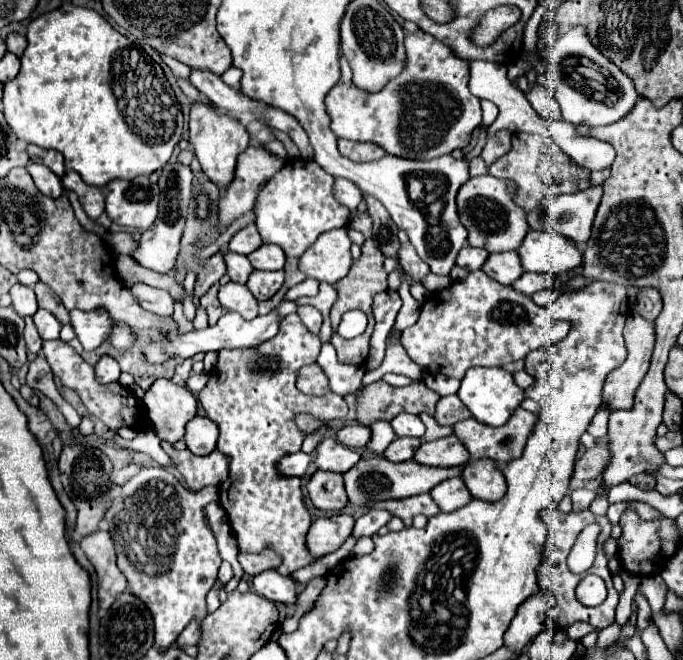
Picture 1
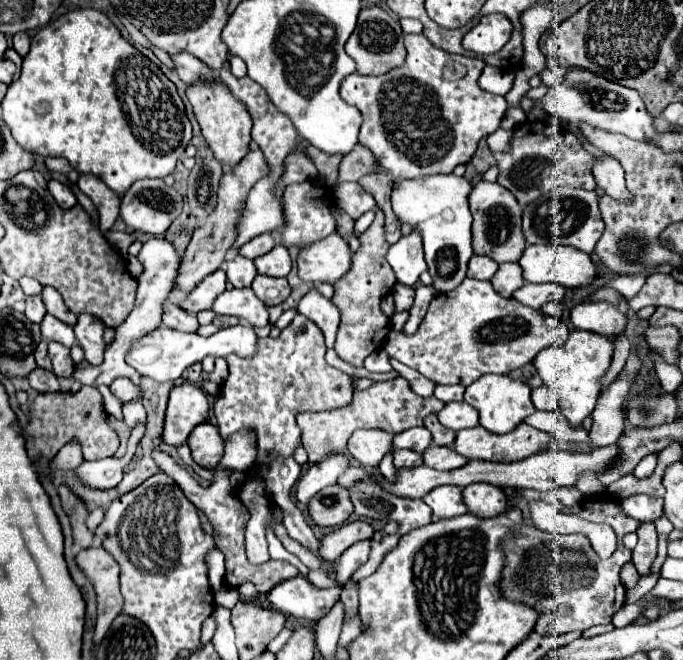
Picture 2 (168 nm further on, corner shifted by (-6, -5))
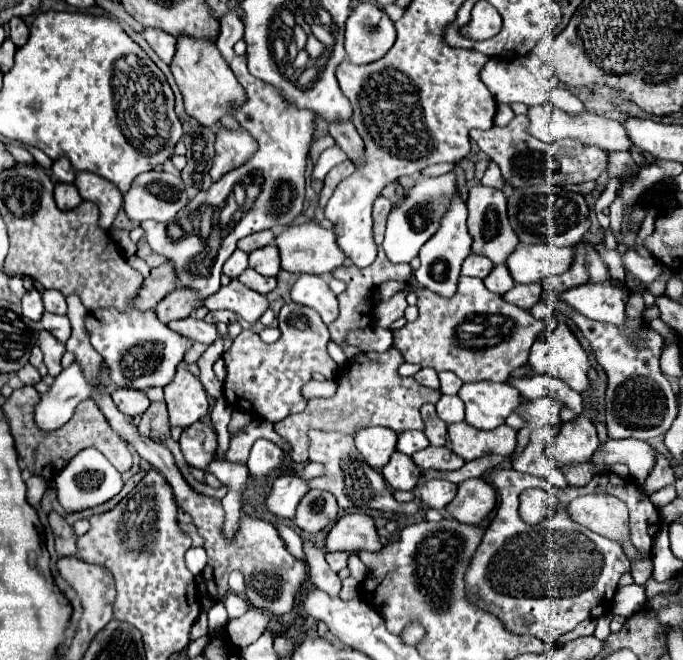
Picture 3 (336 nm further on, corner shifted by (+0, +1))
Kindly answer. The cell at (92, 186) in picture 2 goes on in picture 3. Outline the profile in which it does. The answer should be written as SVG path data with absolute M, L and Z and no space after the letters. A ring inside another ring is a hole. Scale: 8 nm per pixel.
M88 171L76 173L74 185L82 199L92 201L100 209L100 225L102 229L110 229L120 207L122 207L122 193L116 189L116 185L108 183L104 177Z

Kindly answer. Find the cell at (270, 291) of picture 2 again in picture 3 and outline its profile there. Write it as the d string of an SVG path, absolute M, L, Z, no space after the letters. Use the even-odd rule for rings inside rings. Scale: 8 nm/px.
M246 269L246 271L238 277L238 281L244 283L246 287L250 287L250 289L262 293L262 295L270 293L270 291L276 287L276 279L274 279L274 277L264 277L264 275L256 273L254 269Z

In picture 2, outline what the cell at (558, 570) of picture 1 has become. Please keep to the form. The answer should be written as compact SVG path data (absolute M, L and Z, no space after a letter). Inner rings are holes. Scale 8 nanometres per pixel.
M522 489L520 507L524 515L524 525L502 543L502 549L510 549L506 551L506 567L502 571L502 587L506 591L506 597L522 601L540 613L534 627L540 635L562 635L568 631L584 631L592 625L612 623L614 613L624 605L626 599L626 591L620 583L618 573L620 567L630 561L630 551L622 545L622 537L636 531L640 523L624 517L620 505L614 501L612 495L608 495L608 499L592 497L590 501L580 503L576 511L580 511L582 519L608 523L618 537L618 549L614 551L614 555L600 563L584 535L552 535L534 527L532 519L528 519L526 513L526 509L530 509L526 499L534 501L536 497L544 495L534 489ZM560 543L572 543L572 547L564 549Z

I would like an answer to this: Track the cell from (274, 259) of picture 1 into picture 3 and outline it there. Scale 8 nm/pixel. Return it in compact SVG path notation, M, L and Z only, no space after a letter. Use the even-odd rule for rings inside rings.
M266 245L262 249L256 249L254 253L250 253L248 257L248 265L258 271L260 275L268 275L268 277L276 277L280 271L280 255L276 245Z

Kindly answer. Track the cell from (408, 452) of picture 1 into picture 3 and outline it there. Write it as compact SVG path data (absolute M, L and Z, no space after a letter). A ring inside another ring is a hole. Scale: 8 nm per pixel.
M394 453L388 461L388 465L382 469L384 479L392 489L400 491L412 491L422 475L422 469L414 465L414 461L404 453Z

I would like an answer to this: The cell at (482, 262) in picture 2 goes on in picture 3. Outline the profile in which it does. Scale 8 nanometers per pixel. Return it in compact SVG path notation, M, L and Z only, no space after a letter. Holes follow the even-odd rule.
M472 253L468 257L468 261L464 261L464 265L462 265L462 275L484 279L484 277L490 275L492 269L494 269L494 263L488 257L482 257L482 255Z

